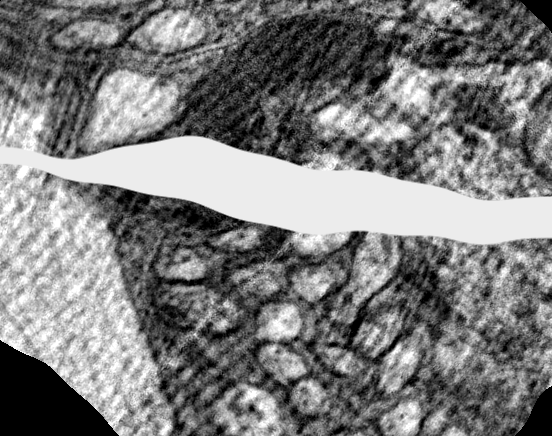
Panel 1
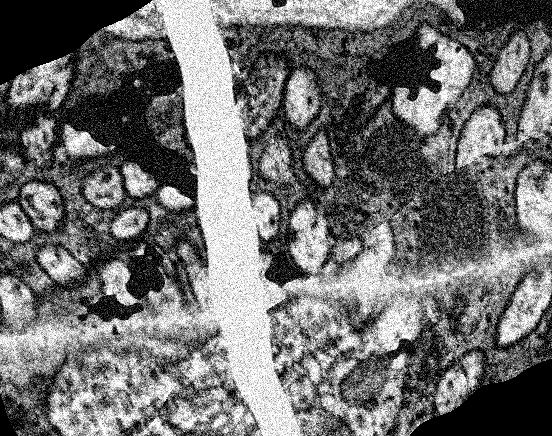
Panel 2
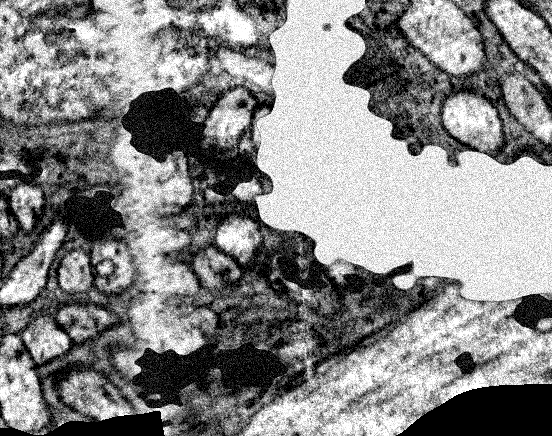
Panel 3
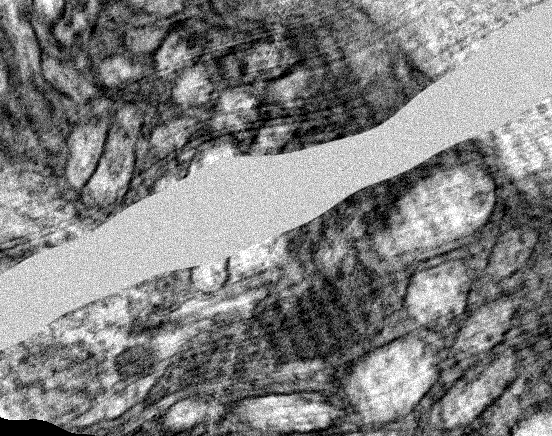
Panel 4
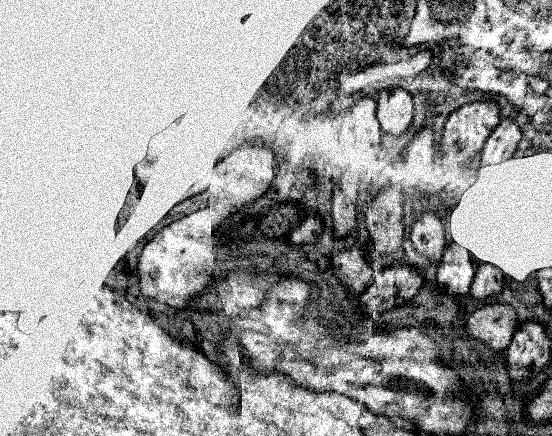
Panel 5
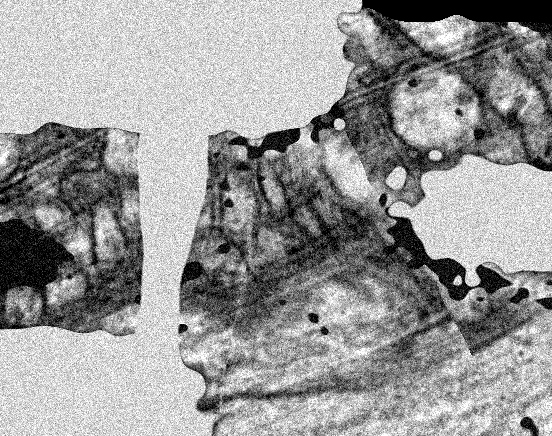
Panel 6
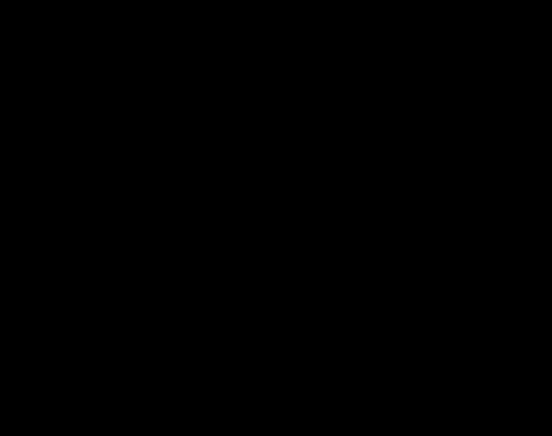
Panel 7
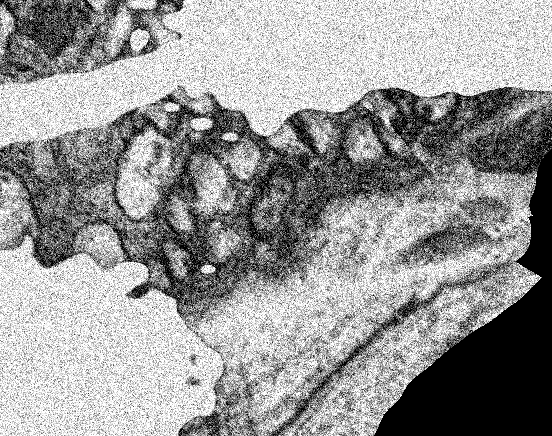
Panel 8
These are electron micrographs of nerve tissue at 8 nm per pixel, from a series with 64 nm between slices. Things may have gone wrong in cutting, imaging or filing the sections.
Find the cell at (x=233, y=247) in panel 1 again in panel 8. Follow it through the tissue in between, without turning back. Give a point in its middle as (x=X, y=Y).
(x=177, y=212)

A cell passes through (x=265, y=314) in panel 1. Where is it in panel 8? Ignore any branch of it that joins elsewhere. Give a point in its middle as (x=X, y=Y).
(x=245, y=159)

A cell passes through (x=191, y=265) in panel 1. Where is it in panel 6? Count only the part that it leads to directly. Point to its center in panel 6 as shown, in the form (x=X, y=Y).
(x=269, y=245)

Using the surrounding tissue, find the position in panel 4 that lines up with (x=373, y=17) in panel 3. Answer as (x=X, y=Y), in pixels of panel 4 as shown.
(x=330, y=376)

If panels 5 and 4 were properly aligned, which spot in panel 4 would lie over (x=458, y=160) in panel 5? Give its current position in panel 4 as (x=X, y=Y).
(x=117, y=159)

